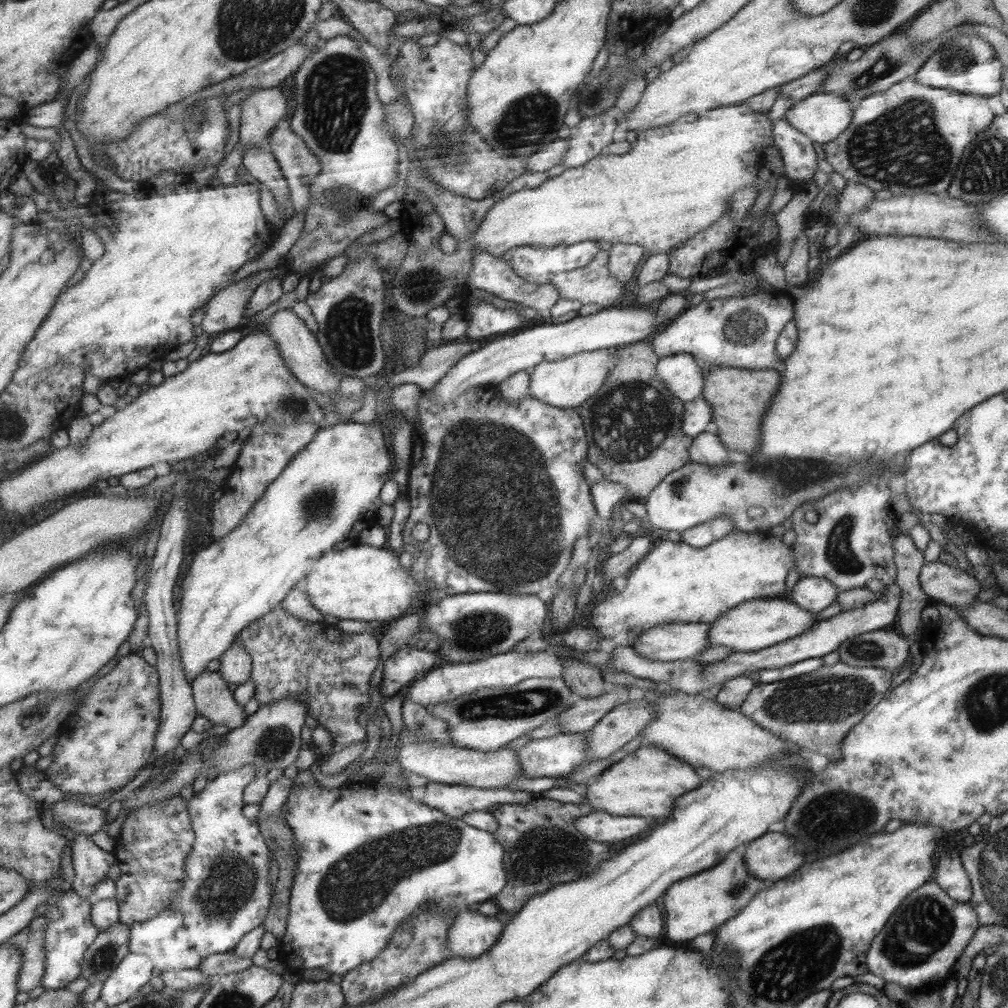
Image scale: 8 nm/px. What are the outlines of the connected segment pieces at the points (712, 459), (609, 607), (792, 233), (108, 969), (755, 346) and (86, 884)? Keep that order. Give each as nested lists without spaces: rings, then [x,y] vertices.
[[[712,428],[696,434],[687,447],[689,460],[706,465],[731,463],[727,460],[726,447],[721,444],[719,437]]]
[[[735,531],[714,540],[711,544],[701,548],[693,548],[688,544],[681,541],[669,541],[666,538],[656,542],[652,547],[652,550],[643,556],[643,559],[637,563],[633,568],[629,570],[626,576],[626,585],[622,591],[609,592],[603,600],[593,603],[590,612],[591,626],[587,629],[588,633],[593,633],[601,639],[611,639],[613,636],[619,633],[627,633],[631,631],[633,633],[641,634],[641,632],[647,632],[649,628],[663,624],[671,623],[713,623],[715,618],[722,612],[728,611],[730,608],[737,606],[737,604],[753,600],[753,599],[767,599],[782,596],[782,592],[785,592],[785,576],[787,572],[793,567],[793,552],[791,552],[791,546],[784,544],[781,541],[779,531],[766,531],[763,534],[749,534],[749,532]]]
[[[814,180],[803,182],[802,185],[804,191],[793,194],[782,209],[773,216],[778,229],[779,242],[775,257],[780,264],[789,257],[795,239],[804,230],[804,213],[808,211],[809,203],[820,190]]]
[[[119,922],[101,931],[95,942],[89,946],[81,962],[81,978],[91,984],[102,982],[111,977],[115,968],[131,953],[131,929],[129,924]]]
[[[764,288],[749,296],[704,299],[697,305],[686,307],[661,330],[653,332],[647,341],[651,345],[653,354],[659,357],[687,353],[693,355],[697,361],[703,361],[708,365],[755,370],[773,369],[776,365],[782,368],[783,360],[774,354],[774,344],[783,326],[792,319],[792,312],[792,302],[789,302],[789,298],[779,296],[774,289],[773,294],[767,294],[767,289]]]
[[[79,834],[72,846],[74,877],[72,890],[83,900],[95,901],[95,891],[100,882],[107,880],[109,868],[118,864],[115,850],[106,852],[91,841],[89,834]]]

